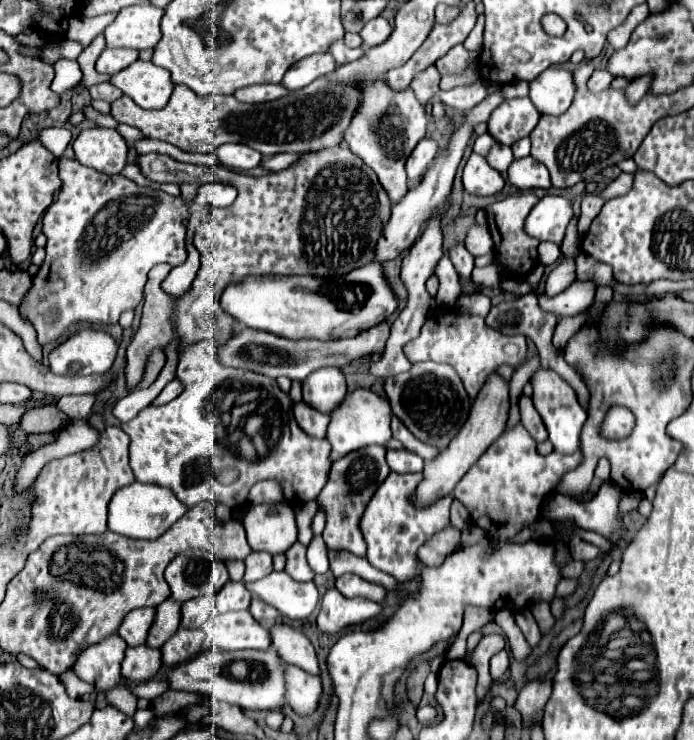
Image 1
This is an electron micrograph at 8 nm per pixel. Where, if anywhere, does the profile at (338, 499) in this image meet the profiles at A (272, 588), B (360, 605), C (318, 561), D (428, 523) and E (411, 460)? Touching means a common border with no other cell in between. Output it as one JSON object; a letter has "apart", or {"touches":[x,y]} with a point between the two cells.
{"A":"apart","B":"apart","C":{"touches":[324,541]},"D":{"touches":[363,513]},"E":{"touches":[387,461]}}

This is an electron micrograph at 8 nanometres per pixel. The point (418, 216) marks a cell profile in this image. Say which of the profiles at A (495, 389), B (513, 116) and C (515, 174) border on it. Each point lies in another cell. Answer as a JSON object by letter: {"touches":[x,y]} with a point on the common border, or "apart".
{"A":"apart","B":{"touches":[493,110]},"C":"apart"}

